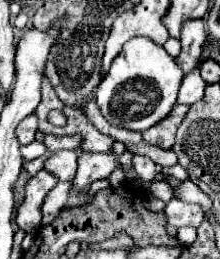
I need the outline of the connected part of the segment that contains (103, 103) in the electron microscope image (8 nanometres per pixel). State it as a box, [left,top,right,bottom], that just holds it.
[95,37,183,131]

